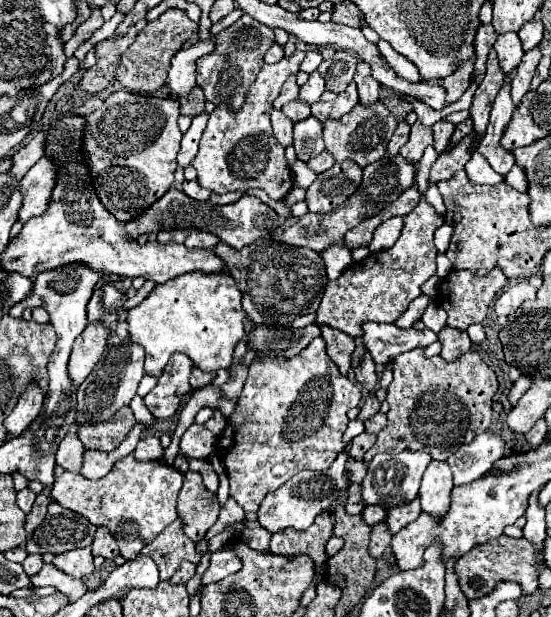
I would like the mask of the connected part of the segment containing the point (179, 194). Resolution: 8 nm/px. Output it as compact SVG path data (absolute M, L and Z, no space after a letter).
M168 190L158 202L154 202L152 208L148 208L148 212L144 212L140 218L132 220L126 224L126 230L132 238L138 238L140 234L146 232L160 232L160 230L170 230L172 226L180 226L180 230L204 230L204 232L212 232L216 234L222 242L226 242L228 246L240 250L246 244L252 244L256 238L264 238L270 236L274 226L278 226L282 220L280 216L266 206L260 198L244 194L238 202L228 204L228 206L214 206L212 202L198 202L188 198L182 190Z

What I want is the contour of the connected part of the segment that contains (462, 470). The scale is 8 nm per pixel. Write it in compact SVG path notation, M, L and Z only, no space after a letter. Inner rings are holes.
M488 430L476 436L470 444L460 446L446 462L452 468L454 484L468 484L482 478L492 464L504 456L504 440L500 434Z

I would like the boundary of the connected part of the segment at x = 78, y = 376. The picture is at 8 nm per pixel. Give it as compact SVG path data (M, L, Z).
M104 322L88 324L86 330L76 338L68 362L68 374L76 386L80 386L80 382L86 380L86 376L100 360L106 346L106 338L108 338L108 328L104 326Z

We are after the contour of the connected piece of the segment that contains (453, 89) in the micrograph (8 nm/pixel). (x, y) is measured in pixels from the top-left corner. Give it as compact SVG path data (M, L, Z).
M472 56L468 62L462 62L450 76L440 80L440 86L446 90L446 104L456 102L466 92L466 88L470 86L470 76L474 72L474 62L476 56Z

